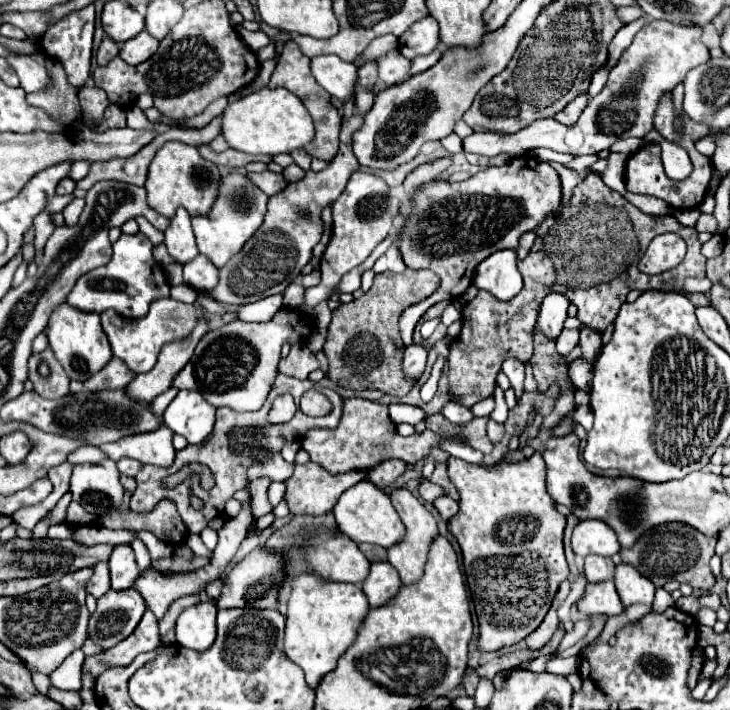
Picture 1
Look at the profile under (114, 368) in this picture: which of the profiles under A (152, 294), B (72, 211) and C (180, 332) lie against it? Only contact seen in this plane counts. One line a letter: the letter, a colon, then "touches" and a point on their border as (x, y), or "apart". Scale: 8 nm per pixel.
A: apart
B: apart
C: touches (125, 364)

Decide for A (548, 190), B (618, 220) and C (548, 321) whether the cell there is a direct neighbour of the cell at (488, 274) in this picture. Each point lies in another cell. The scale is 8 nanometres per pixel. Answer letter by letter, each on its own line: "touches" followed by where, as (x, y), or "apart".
A: touches (486, 258)
B: touches (511, 297)
C: apart

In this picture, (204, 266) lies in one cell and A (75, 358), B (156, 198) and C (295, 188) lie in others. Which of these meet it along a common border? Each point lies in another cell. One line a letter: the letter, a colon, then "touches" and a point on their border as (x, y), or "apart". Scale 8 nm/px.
A: apart
B: apart
C: touches (215, 283)

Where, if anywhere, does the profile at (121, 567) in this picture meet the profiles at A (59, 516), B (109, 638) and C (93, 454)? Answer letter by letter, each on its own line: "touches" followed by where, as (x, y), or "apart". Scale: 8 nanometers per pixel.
A: apart
B: touches (122, 589)
C: apart

